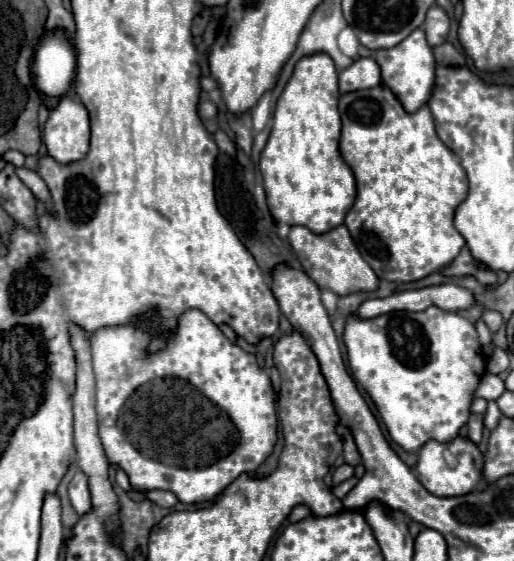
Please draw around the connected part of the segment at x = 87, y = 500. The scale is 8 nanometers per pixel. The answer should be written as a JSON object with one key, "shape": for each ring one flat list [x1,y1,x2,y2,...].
{"shape":[[77,472,69,484,69,500,75,512,81,516,91,508,91,496,87,488,87,476,83,472]]}

